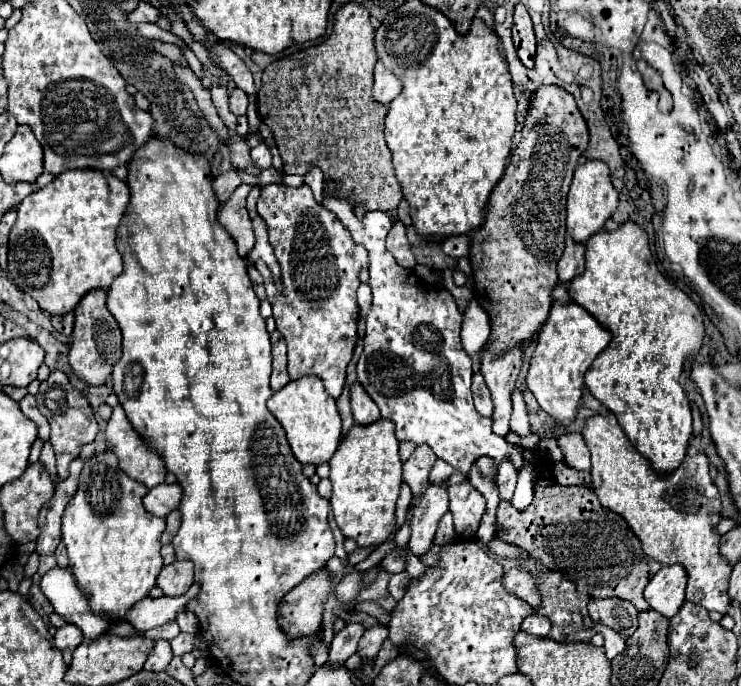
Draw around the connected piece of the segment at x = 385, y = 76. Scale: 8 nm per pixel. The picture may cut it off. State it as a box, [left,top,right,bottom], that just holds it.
[373,62,401,104]

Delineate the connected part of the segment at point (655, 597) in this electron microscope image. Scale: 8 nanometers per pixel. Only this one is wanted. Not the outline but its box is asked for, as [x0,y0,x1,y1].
[645,564,687,618]

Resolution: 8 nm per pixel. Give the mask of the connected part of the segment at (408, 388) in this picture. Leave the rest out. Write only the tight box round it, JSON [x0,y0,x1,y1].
[323,182,525,474]

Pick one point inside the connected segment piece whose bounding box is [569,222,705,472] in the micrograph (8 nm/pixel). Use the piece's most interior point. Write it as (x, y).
(655, 326)

